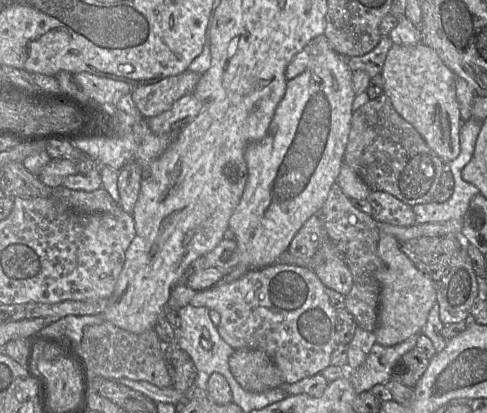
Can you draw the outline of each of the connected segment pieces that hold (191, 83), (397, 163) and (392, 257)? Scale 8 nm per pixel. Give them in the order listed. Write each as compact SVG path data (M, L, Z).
M187 69L181 74L135 87L132 99L143 117L149 119L169 110L181 97L192 93L200 78L200 74Z
M382 94L352 113L346 163L374 191L387 192L411 207L434 201L446 163Z
M380 233L378 255L381 266L376 278L380 284L380 300L374 333L376 343L389 347L422 333L429 313L437 302L437 283L416 268L401 250L398 240L390 234Z

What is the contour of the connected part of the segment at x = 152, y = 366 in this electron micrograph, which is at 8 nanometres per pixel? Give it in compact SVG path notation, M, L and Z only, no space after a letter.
M111 322L84 327L79 352L86 361L91 376L119 380L128 378L149 382L159 388L172 385L165 360L165 344L155 329L135 334L121 329Z

